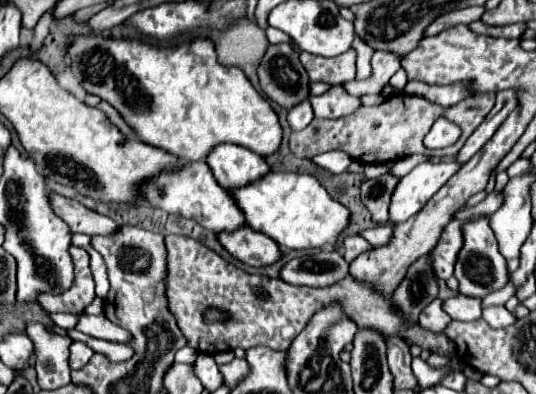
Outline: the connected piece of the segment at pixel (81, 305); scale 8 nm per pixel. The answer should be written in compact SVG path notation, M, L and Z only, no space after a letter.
M69 248L75 266L75 280L65 294L37 294L39 304L49 312L81 314L95 298L95 280L89 266L89 254L83 248Z

